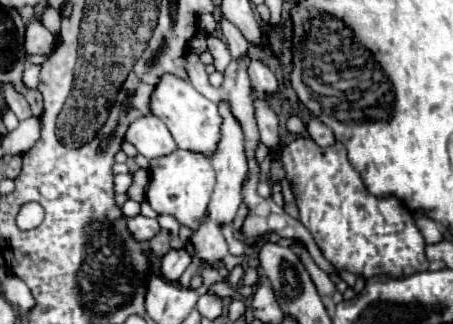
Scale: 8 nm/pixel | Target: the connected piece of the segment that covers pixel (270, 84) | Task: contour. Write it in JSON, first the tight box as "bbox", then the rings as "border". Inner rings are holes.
{"bbox":[248,60,278,94],"border":[[[252,60],[250,62],[250,68],[248,68],[248,74],[250,74],[250,80],[252,80],[252,86],[260,92],[266,92],[266,94],[272,94],[278,84],[276,84],[276,76],[272,74],[272,70],[258,62],[258,60]]]}

